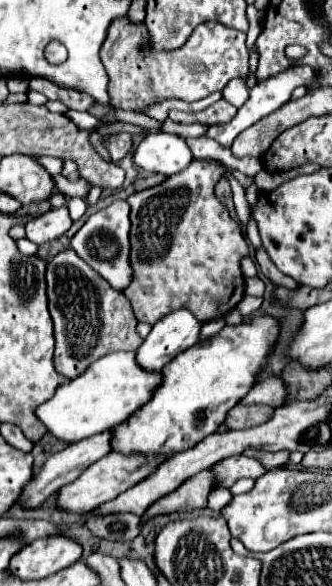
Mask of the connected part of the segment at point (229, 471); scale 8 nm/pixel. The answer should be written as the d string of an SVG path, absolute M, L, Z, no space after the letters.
M239 455L239 457L229 457L229 459L221 461L219 465L213 465L213 471L215 471L215 485L231 487L237 479L241 479L241 477L257 479L267 469L261 467L255 459Z

